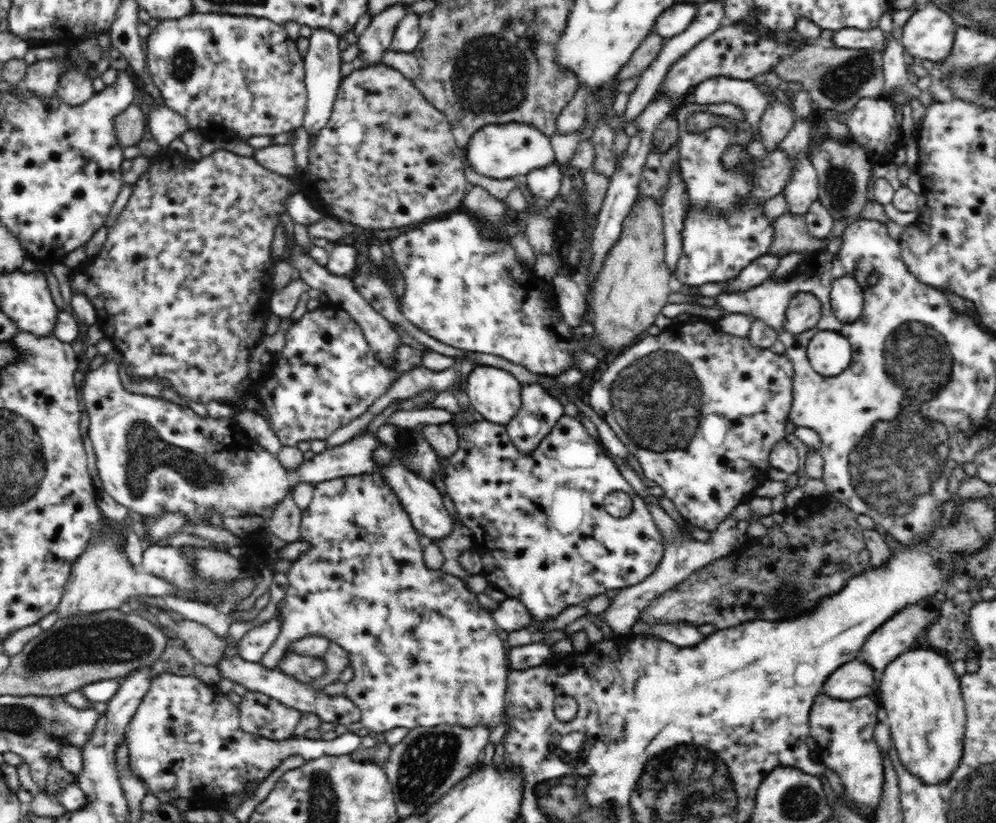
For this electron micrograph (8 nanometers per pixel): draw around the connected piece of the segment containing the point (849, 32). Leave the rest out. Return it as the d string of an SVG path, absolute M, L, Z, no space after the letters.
M876 27L870 30L858 30L854 28L840 28L834 30L833 41L826 45L845 49L874 49L879 53L886 48L886 34Z

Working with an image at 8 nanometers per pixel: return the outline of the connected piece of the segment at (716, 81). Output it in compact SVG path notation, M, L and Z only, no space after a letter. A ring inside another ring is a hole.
M711 77L694 87L690 99L698 105L730 103L742 109L744 119L756 130L764 112L775 100L772 94L763 94L753 79L738 80L727 77Z

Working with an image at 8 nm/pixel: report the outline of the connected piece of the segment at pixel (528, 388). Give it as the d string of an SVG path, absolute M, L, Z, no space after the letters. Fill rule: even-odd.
M538 383L525 385L520 388L522 395L522 406L518 414L507 424L507 433L512 444L524 453L532 452L538 448L538 444L546 438L546 435L554 428L561 416L564 416L564 400L554 391L548 391Z

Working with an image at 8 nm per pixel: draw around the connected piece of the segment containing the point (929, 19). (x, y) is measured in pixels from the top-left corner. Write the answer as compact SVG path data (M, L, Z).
M932 1L918 8L898 35L908 57L939 64L952 54L954 34L959 26Z

